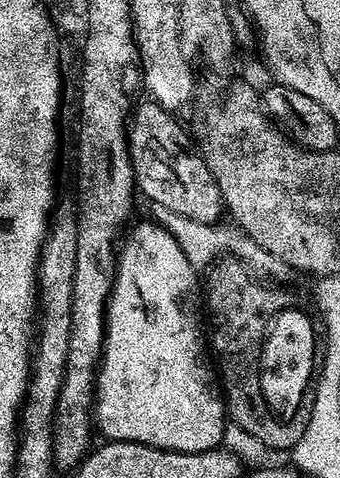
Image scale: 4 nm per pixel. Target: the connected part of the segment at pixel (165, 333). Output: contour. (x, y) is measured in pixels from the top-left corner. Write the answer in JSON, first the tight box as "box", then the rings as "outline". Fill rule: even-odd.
{"box":[92,221,228,454],"outline":[[[135,221],[125,231],[120,242],[120,249],[116,254],[118,262],[118,274],[113,275],[110,287],[110,301],[106,303],[106,345],[102,347],[102,360],[98,363],[96,375],[96,397],[92,411],[93,421],[102,429],[102,438],[116,442],[143,442],[146,446],[155,446],[161,450],[175,450],[176,452],[192,452],[199,454],[205,450],[213,450],[222,441],[222,433],[228,421],[228,411],[224,405],[224,398],[217,390],[214,391],[213,382],[216,378],[206,367],[206,358],[202,355],[202,342],[204,346],[204,334],[198,331],[198,314],[194,311],[194,305],[200,302],[200,278],[197,278],[196,267],[184,256],[180,244],[157,221]]]}

